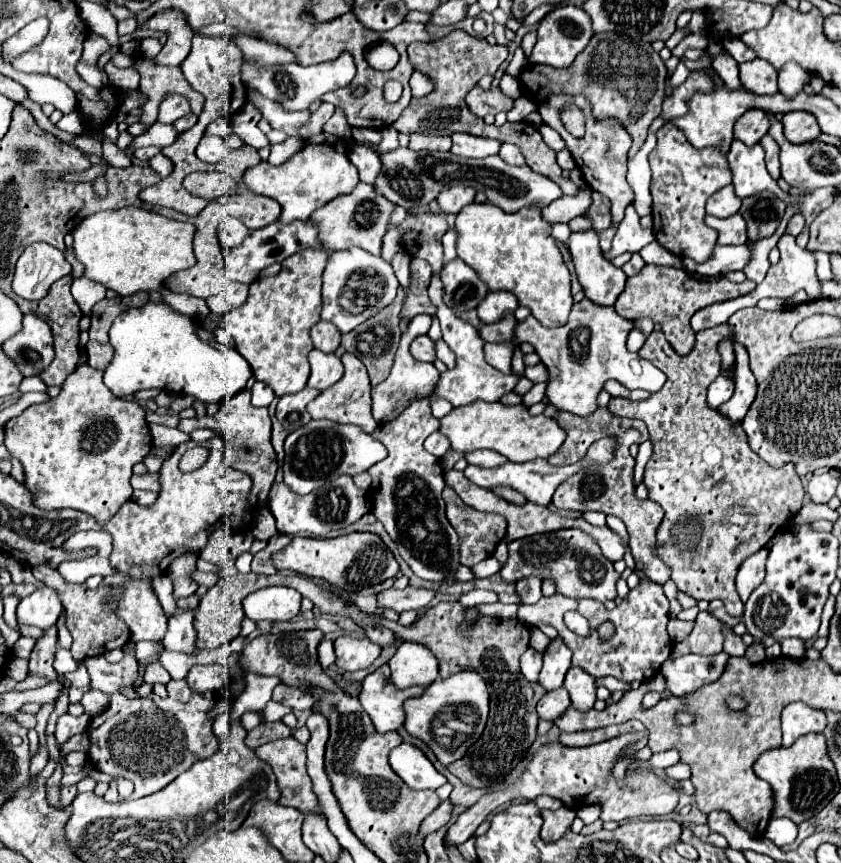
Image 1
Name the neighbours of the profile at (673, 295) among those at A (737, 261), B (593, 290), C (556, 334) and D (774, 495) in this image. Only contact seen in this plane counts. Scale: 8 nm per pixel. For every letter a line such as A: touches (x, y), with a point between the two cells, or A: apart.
A: touches (702, 277)
B: touches (621, 291)
C: touches (621, 315)
D: touches (673, 346)

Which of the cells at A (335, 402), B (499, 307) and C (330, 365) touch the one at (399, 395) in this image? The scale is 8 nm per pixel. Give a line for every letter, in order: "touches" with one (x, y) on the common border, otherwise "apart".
A: touches (371, 407)
B: apart
C: apart

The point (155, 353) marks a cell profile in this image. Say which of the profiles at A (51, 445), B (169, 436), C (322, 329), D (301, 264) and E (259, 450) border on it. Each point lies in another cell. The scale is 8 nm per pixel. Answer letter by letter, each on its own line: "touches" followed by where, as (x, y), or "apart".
A: touches (111, 390)
B: apart
C: apart
D: touches (245, 359)
E: touches (232, 394)

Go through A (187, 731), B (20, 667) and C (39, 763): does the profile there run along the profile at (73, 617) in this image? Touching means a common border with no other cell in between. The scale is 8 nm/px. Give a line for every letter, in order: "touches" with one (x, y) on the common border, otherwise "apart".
A: touches (93, 656)
B: apart
C: apart

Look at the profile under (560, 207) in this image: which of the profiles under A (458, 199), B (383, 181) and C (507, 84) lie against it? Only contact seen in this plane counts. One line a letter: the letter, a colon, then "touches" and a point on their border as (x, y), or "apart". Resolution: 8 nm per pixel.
A: apart
B: touches (552, 200)
C: apart

